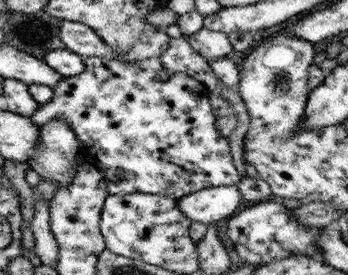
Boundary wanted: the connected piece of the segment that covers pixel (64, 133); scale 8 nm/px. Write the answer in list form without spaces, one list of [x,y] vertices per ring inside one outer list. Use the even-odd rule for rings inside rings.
[[[51,119],[38,128],[37,138],[39,143],[35,145],[34,154],[25,161],[29,169],[35,171],[40,179],[56,183],[58,188],[61,185],[70,184],[79,166],[76,158],[77,149],[80,147],[70,126],[63,119]]]

